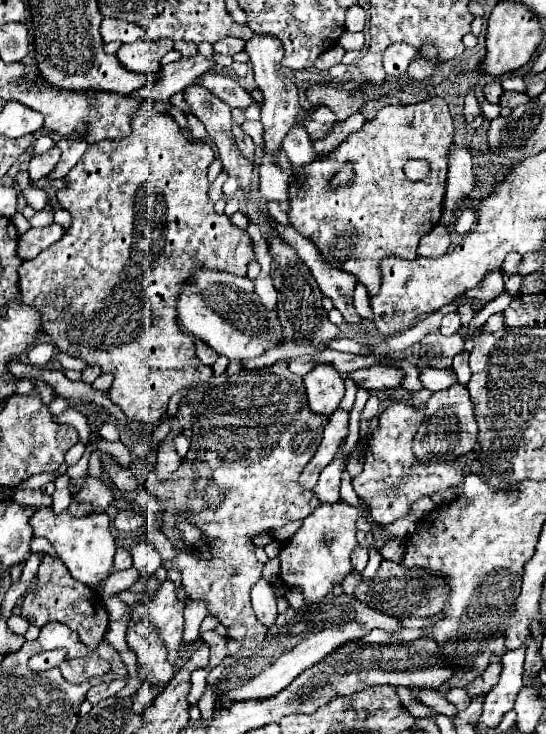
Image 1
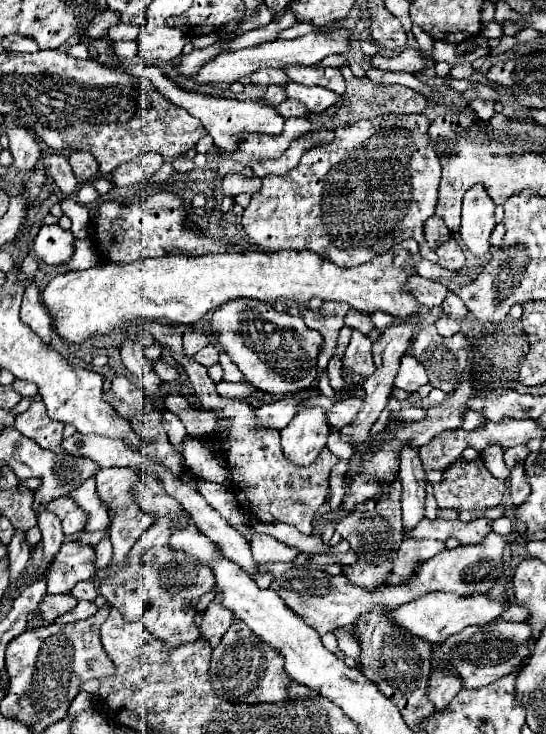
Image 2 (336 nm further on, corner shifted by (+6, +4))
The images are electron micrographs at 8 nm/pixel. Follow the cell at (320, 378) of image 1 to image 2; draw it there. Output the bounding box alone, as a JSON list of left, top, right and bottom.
[281,408,329,468]

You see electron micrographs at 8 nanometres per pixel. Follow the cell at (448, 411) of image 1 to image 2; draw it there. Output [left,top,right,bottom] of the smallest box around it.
[441,292,467,320]

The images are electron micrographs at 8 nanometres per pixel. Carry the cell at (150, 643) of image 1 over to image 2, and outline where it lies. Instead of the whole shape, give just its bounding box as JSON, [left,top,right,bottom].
[99,518,215,648]

